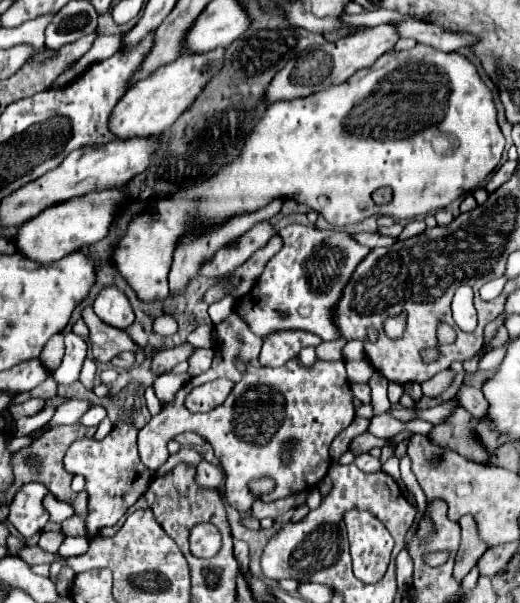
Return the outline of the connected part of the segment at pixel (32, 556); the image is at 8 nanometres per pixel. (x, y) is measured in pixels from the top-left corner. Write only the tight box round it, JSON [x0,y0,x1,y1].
[18,546,60,566]

